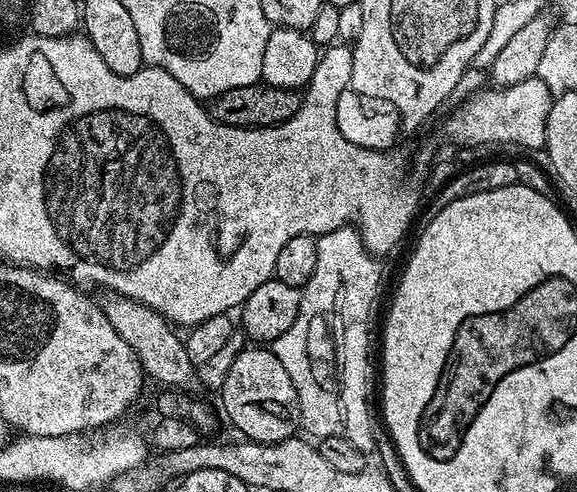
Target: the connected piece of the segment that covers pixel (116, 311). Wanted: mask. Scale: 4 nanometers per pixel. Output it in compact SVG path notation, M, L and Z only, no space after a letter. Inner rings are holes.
M107 292L103 297L106 298L101 298L100 304L108 323L116 327L116 335L120 335L120 339L124 339L142 360L142 367L147 378L155 377L160 384L166 385L162 387L173 387L175 390L186 389L190 384L195 384L196 366L192 363L192 359L188 359L186 342L181 336L177 337L174 334L176 329L171 322L154 309L119 293Z

